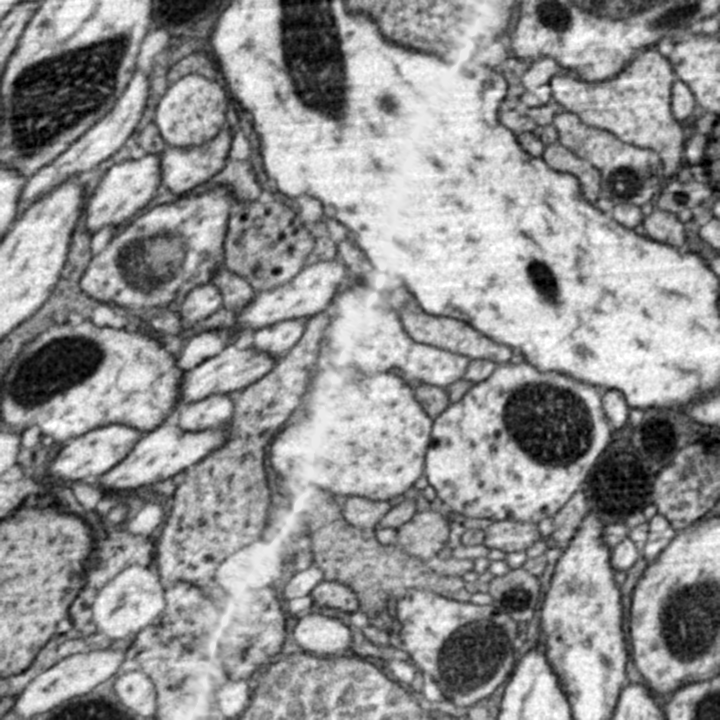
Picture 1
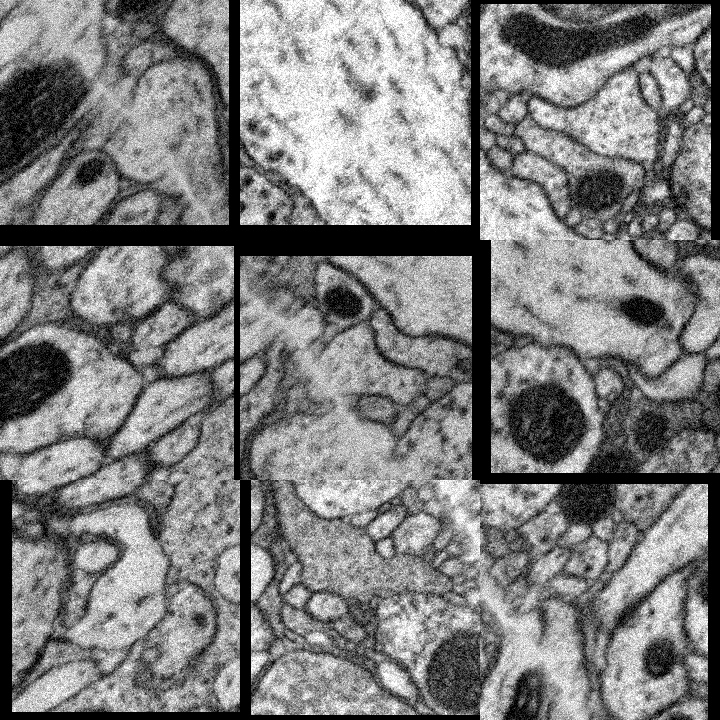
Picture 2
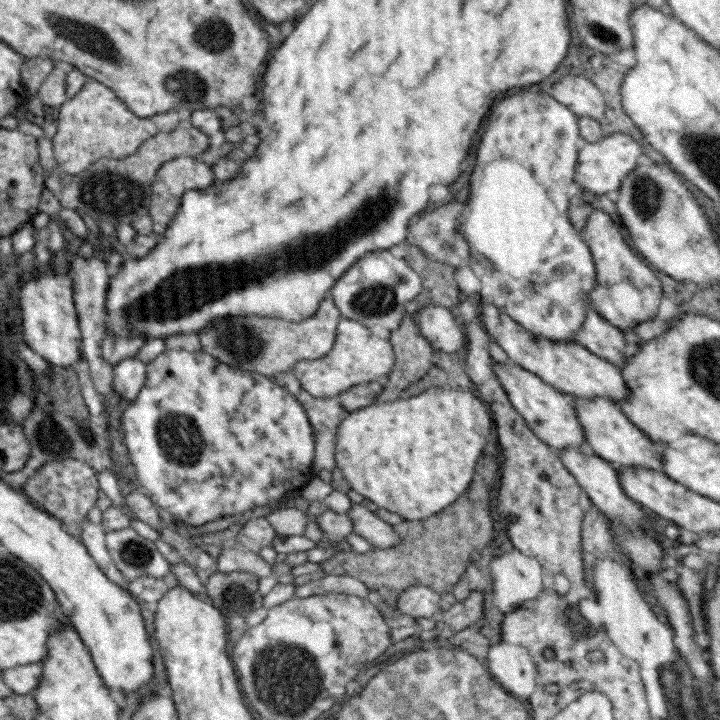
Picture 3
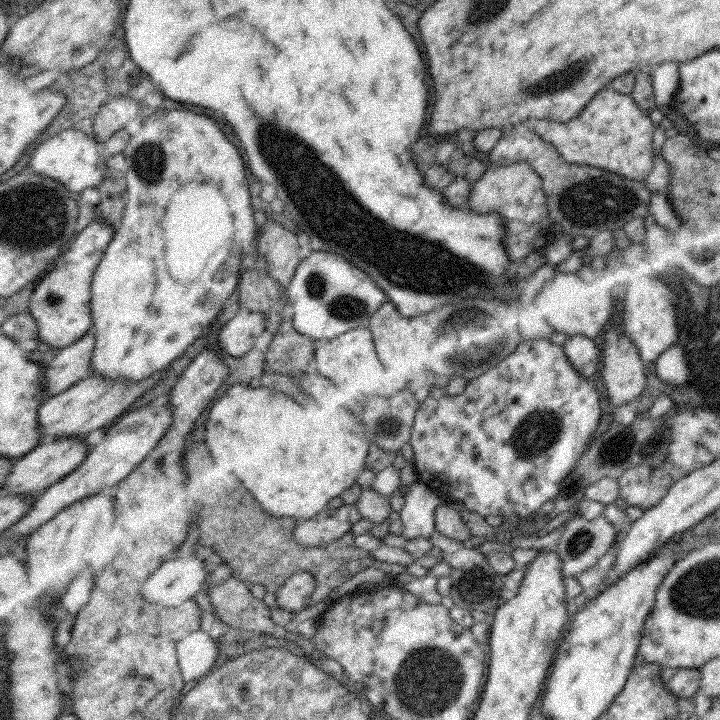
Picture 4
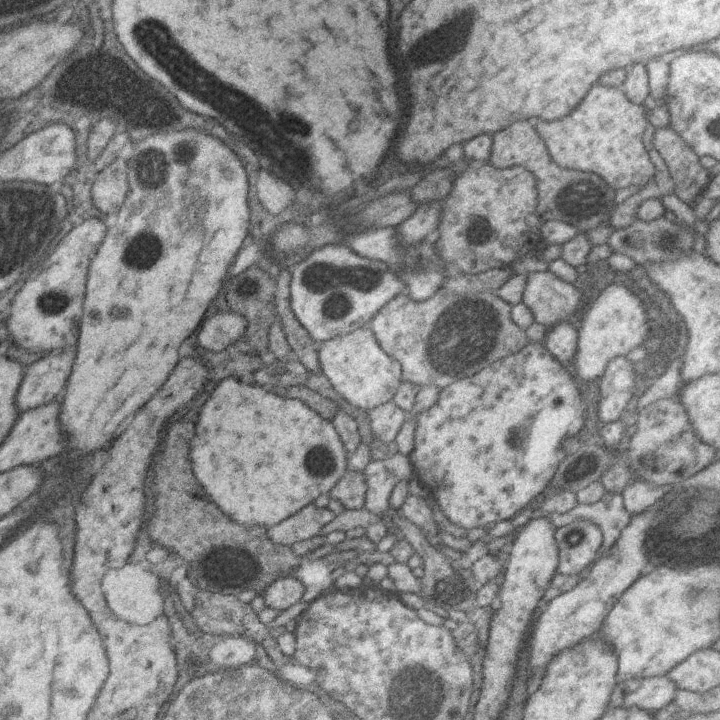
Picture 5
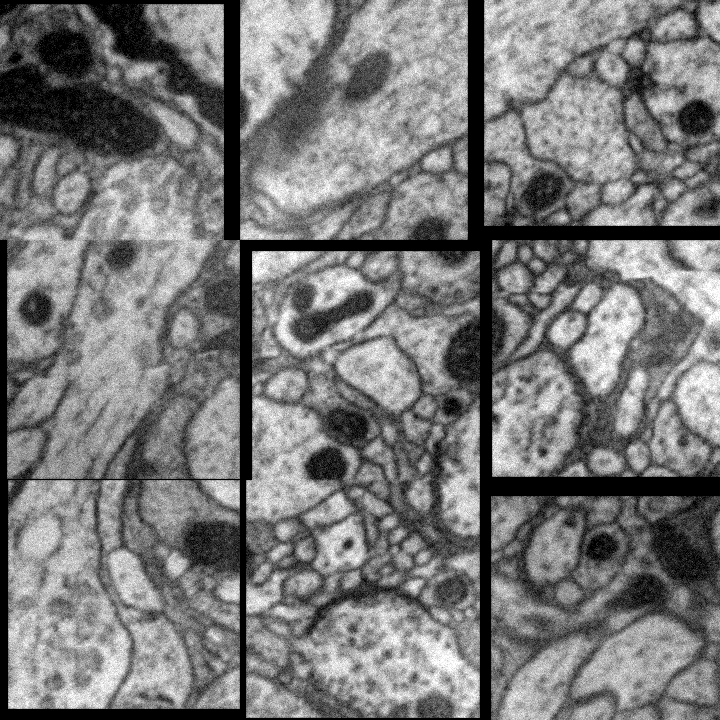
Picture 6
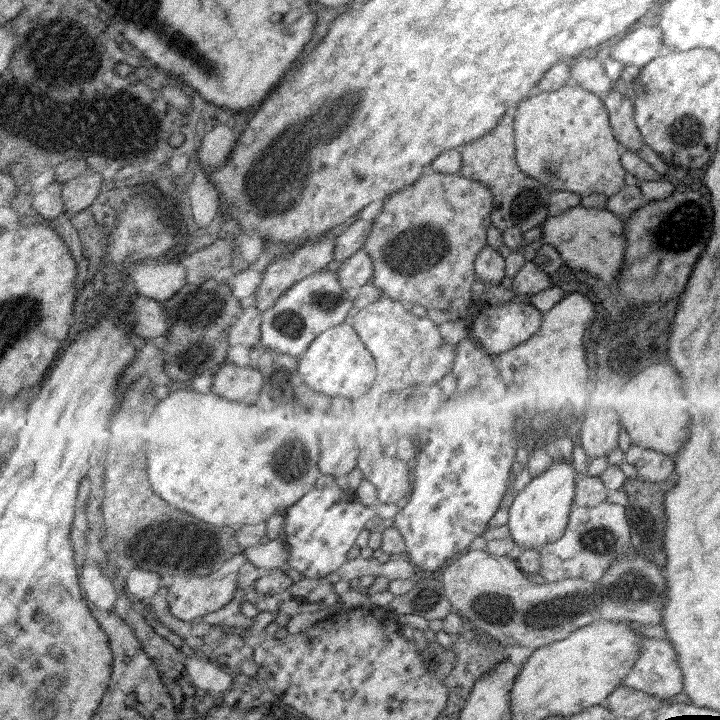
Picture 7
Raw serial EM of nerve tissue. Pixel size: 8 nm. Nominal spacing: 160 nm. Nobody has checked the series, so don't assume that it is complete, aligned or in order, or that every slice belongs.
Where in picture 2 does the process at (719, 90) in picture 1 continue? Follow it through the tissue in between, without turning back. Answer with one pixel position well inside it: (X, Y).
(675, 86)

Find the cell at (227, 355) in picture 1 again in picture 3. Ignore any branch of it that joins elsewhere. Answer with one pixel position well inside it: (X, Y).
(609, 435)

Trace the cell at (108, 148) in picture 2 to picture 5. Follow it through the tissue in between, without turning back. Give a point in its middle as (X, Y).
(46, 157)

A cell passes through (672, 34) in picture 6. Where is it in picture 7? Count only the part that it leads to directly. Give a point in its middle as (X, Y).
(643, 45)

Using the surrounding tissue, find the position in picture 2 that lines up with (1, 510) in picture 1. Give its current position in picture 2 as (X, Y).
(20, 499)

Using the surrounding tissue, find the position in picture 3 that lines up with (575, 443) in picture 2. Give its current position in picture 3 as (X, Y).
(150, 456)

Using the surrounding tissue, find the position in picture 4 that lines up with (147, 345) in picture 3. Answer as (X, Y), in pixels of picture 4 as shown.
(578, 341)

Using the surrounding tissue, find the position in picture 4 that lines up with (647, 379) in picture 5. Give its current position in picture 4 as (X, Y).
(653, 376)

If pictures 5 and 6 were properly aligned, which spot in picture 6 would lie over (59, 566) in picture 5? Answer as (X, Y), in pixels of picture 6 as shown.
(81, 553)

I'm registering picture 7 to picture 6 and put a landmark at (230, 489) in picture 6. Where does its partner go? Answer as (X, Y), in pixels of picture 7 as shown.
(215, 502)

